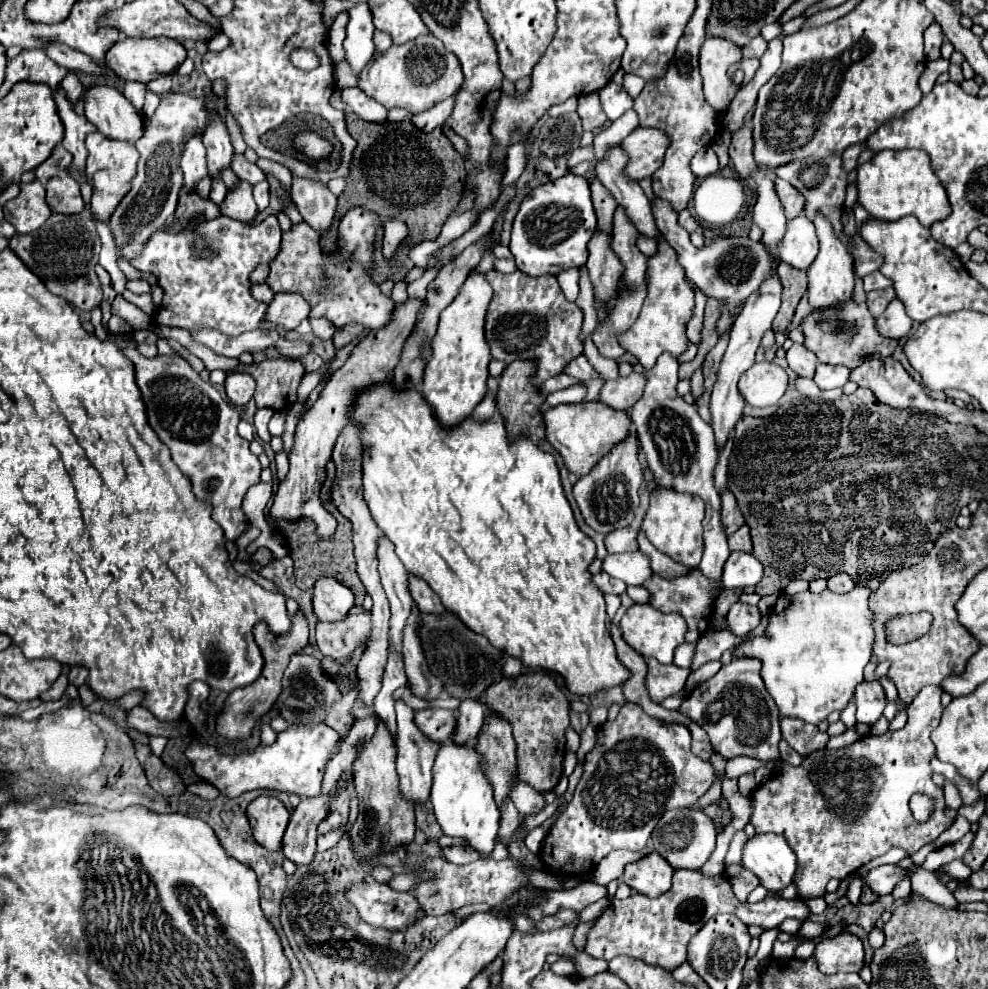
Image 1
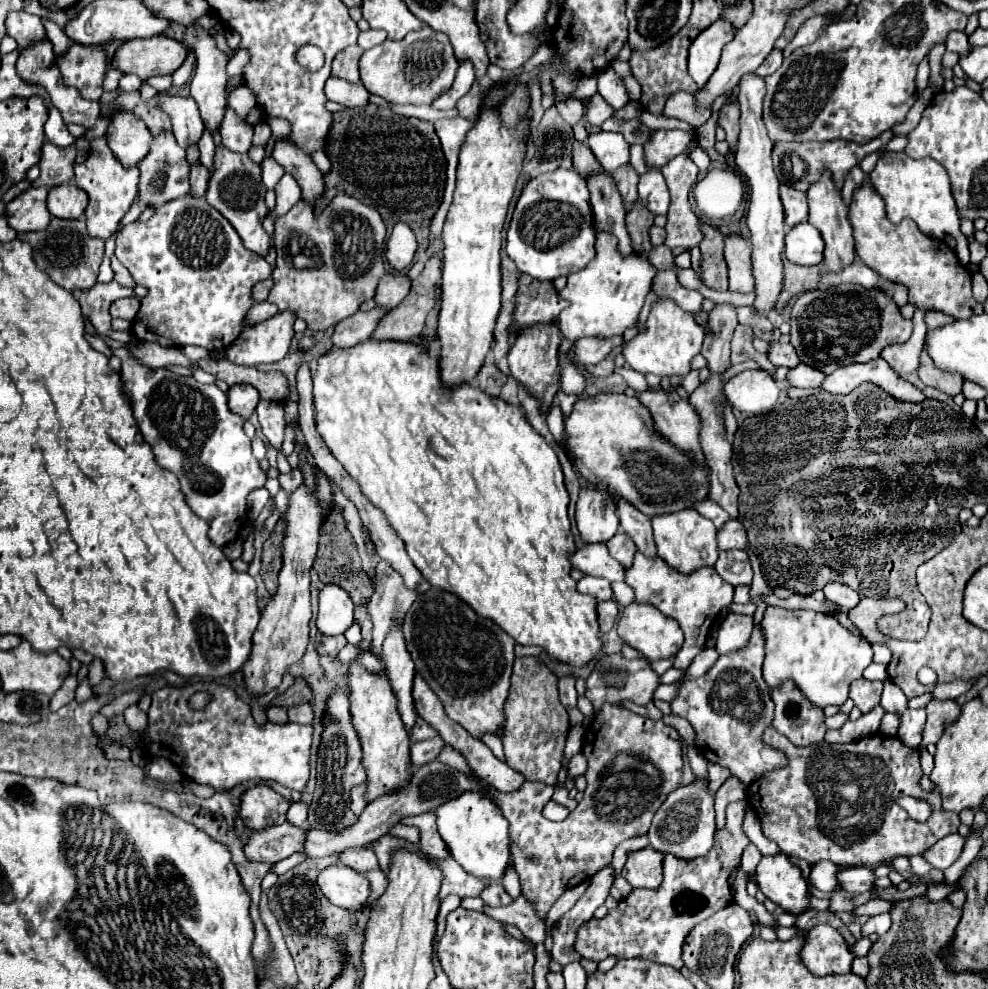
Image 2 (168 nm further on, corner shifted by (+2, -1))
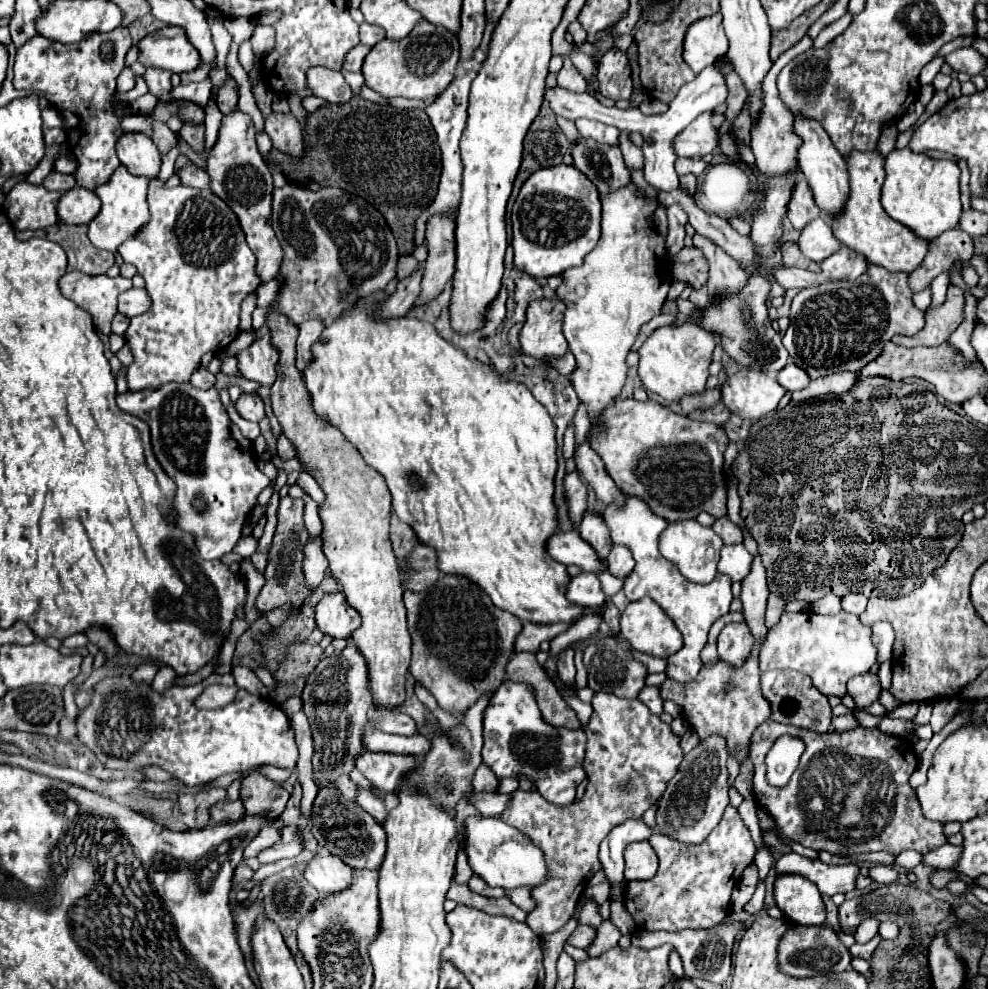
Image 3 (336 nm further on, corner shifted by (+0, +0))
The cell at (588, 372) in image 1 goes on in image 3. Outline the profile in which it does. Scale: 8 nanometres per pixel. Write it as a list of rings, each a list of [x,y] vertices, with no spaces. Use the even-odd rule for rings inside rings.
[[[571,422],[564,433],[563,439],[563,457],[568,461],[569,458],[573,457],[574,454],[574,445],[575,445],[575,438],[574,438],[574,424]]]

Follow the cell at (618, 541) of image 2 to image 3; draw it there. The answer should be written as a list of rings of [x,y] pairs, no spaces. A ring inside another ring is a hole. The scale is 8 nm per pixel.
[[[614,545],[612,547],[606,563],[608,563],[608,571],[614,577],[618,577],[618,579],[626,579],[632,573],[632,569],[634,569],[632,553],[626,547],[622,547],[622,545]]]

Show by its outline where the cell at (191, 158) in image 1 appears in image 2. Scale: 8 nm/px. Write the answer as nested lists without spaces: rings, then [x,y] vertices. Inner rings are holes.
[[[166,96],[160,98],[160,106],[172,120],[172,130],[178,144],[184,150],[188,146],[196,146],[204,132],[204,122],[200,122],[200,112],[196,110],[196,102],[192,102],[190,96],[188,98]]]

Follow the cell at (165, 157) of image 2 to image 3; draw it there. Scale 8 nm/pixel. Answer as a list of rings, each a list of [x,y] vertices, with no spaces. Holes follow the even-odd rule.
[[[188,165],[180,171],[180,179],[184,185],[190,185],[194,189],[206,189],[210,185],[210,175],[206,173],[206,169],[196,167],[196,165]]]

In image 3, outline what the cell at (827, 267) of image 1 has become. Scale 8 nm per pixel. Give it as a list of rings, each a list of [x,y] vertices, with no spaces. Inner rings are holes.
[[[794,113],[794,133],[802,139],[802,143],[798,147],[798,165],[804,173],[804,177],[808,179],[808,185],[814,193],[816,203],[820,205],[820,209],[826,217],[838,215],[842,211],[842,205],[844,205],[846,193],[848,193],[848,171],[846,171],[844,157],[838,153],[830,135],[822,127],[822,123],[816,119],[808,119],[802,113]]]

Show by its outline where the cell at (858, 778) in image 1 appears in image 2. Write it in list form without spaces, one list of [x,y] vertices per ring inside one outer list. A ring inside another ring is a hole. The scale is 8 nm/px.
[[[932,700],[926,706],[927,719],[922,733],[922,741],[918,748],[908,748],[900,738],[890,738],[884,734],[866,736],[850,744],[828,744],[818,742],[814,746],[796,748],[786,736],[778,734],[774,728],[768,728],[762,736],[762,740],[778,748],[786,754],[788,764],[784,768],[776,768],[770,772],[764,772],[760,780],[752,784],[748,790],[750,806],[754,808],[762,832],[768,840],[776,842],[784,854],[796,860],[804,860],[810,866],[822,860],[830,860],[838,864],[840,868],[852,868],[852,866],[878,866],[884,858],[890,856],[916,856],[928,850],[934,842],[944,838],[946,834],[958,832],[960,818],[958,814],[952,814],[942,808],[942,798],[936,792],[926,792],[920,786],[922,770],[920,770],[920,752],[926,750],[928,744],[936,744],[942,735],[944,722],[950,722],[960,710],[960,704],[954,700]],[[900,796],[920,796],[928,798],[934,812],[928,818],[928,822],[920,824],[912,820],[906,810],[896,802]]]

